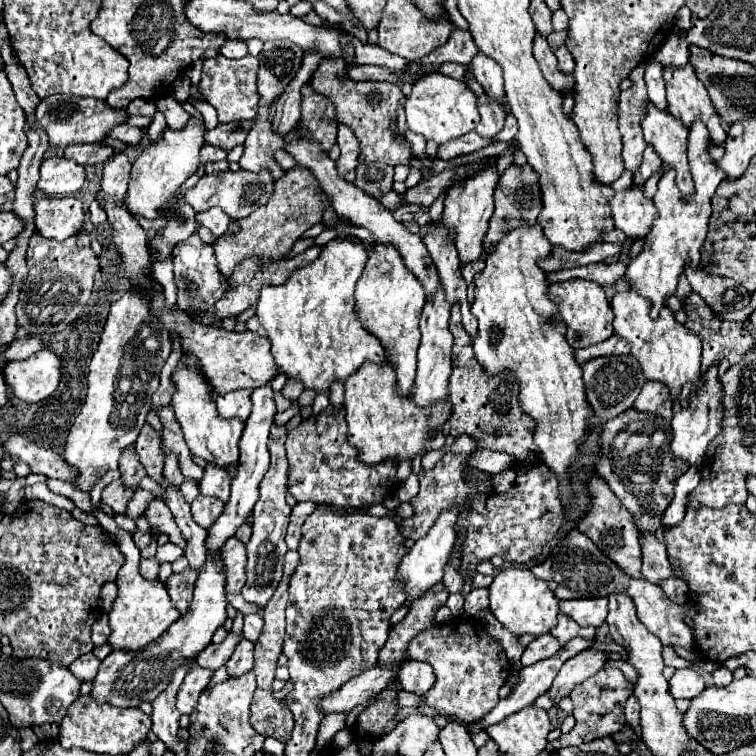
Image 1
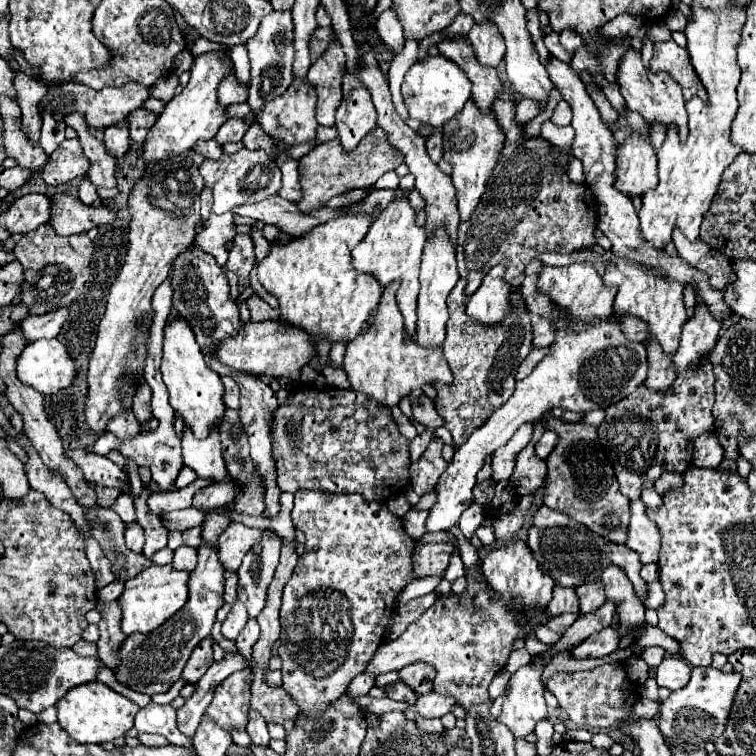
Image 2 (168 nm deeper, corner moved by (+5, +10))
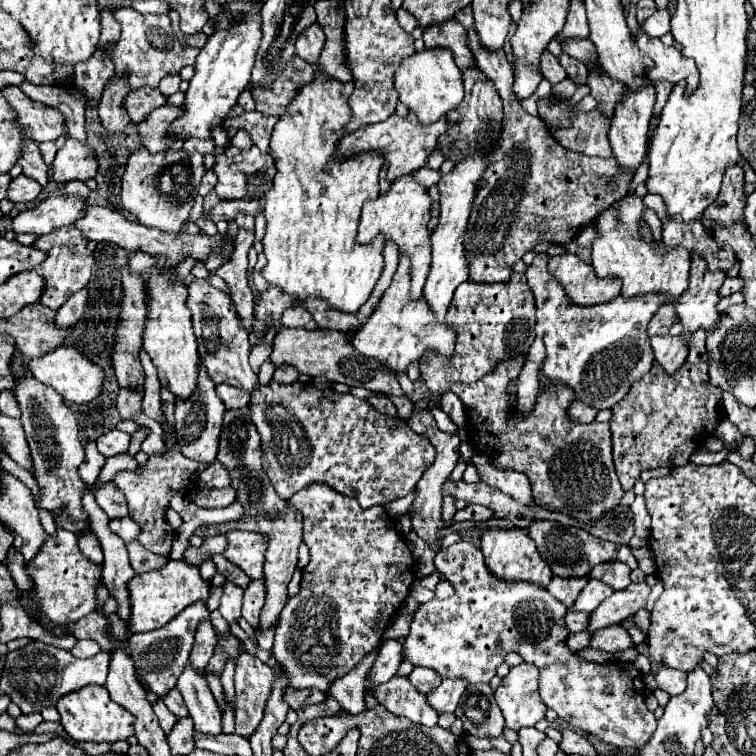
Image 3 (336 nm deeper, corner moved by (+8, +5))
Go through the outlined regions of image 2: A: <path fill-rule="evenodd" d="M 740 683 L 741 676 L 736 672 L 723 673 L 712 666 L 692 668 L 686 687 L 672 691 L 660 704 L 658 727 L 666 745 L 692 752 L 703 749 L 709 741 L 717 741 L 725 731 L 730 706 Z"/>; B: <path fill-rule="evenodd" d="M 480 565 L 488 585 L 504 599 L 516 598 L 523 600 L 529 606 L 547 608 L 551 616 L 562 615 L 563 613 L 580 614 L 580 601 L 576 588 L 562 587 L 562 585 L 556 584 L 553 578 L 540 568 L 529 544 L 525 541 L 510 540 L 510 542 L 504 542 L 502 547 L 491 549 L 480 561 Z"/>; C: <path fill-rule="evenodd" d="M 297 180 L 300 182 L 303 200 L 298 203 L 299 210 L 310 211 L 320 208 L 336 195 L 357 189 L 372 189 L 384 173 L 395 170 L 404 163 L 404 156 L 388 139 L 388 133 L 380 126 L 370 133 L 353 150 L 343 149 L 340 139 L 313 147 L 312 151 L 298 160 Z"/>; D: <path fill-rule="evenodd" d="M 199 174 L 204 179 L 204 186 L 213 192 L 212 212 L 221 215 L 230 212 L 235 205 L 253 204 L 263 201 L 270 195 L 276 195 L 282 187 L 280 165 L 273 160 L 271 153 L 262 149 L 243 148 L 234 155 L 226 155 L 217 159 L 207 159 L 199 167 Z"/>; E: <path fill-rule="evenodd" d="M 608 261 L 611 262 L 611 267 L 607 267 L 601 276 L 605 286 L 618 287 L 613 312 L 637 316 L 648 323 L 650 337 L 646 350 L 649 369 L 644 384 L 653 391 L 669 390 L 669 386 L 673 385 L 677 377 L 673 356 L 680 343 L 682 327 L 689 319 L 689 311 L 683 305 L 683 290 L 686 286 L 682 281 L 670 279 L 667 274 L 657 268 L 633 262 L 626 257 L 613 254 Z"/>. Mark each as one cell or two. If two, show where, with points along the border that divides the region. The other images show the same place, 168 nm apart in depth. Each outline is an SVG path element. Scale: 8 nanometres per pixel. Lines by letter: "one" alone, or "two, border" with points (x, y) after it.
A: one
B: two, border (556, 584), (551, 591), (551, 598), (546, 607)
C: one
D: one
E: two, border (649, 340), (654, 338), (666, 352), (673, 354)

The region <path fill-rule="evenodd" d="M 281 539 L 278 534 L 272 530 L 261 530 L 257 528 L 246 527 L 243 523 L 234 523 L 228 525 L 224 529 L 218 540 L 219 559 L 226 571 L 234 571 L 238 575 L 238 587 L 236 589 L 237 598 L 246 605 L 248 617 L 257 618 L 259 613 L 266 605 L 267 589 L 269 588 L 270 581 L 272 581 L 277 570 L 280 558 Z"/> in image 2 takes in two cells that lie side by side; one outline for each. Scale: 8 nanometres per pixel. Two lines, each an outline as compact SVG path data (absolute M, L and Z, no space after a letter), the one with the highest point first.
M234 523L224 529L218 540L219 559L226 571L238 571L243 558L261 540L262 530Z
M263 530L261 540L245 554L241 567L236 571L238 575L237 598L246 605L249 618L257 618L266 605L267 589L279 564L280 545L281 539L278 534L272 530Z

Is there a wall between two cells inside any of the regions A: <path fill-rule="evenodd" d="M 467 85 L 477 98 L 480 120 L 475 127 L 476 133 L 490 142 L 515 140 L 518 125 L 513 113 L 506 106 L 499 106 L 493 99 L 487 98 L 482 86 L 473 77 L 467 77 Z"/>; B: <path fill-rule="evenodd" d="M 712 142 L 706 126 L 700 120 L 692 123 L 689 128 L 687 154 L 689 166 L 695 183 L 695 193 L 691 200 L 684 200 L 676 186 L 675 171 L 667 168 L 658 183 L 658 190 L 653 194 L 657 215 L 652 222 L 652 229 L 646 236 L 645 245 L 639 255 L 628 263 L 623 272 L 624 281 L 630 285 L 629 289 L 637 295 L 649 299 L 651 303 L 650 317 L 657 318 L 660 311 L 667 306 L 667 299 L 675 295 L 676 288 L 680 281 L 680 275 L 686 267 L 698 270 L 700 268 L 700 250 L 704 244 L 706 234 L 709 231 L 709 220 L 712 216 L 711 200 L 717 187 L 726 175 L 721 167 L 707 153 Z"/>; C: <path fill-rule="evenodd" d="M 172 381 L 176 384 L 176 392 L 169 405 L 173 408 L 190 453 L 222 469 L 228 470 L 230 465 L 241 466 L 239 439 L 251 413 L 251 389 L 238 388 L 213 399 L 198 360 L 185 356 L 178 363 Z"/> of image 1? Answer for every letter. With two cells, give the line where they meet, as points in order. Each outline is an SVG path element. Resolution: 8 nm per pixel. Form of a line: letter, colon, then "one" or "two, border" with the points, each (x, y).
A: two, border (508, 111), (505, 114), (502, 128), (491, 140)
B: one
C: two, border (214, 399), (216, 412), (219, 415), (223, 418), (237, 417), (244, 422)

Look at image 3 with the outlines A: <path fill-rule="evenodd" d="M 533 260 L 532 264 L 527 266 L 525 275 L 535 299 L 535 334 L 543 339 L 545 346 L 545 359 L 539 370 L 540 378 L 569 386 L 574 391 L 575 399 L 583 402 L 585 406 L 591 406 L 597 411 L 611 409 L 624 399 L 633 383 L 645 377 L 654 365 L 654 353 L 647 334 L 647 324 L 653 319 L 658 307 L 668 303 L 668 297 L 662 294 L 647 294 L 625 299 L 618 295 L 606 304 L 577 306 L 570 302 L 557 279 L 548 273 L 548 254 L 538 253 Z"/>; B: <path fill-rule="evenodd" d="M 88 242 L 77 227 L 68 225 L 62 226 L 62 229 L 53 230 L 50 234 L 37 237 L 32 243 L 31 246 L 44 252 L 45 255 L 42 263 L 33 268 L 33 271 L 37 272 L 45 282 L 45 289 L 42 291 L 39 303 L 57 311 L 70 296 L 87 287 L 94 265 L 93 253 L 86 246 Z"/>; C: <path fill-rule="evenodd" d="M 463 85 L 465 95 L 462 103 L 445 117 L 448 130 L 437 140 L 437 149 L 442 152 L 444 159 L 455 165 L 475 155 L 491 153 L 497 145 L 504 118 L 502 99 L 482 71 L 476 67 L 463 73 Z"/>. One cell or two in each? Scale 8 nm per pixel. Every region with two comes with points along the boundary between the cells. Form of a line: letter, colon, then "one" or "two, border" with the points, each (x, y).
A: one
B: one
C: one

